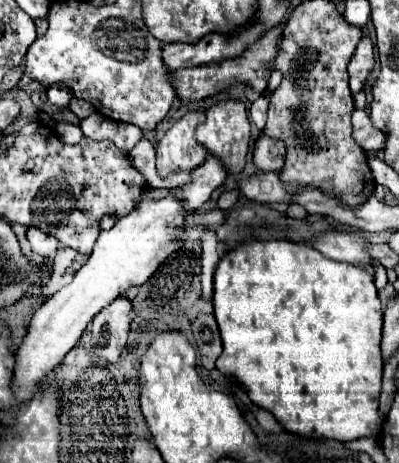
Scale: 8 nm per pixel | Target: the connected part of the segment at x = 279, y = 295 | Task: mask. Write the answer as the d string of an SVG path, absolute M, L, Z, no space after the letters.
M254 240L234 250L226 252L218 268L214 272L214 316L220 328L224 350L216 360L216 368L226 374L228 378L236 378L248 388L248 398L268 412L290 432L302 436L316 436L316 438L330 438L338 442L350 442L366 436L378 436L383 420L378 414L378 396L382 384L382 356L380 356L380 334L382 334L382 306L378 298L378 290L374 286L372 274L368 274L362 266L352 266L346 262L334 262L324 258L316 248L306 242L292 242L292 240Z

